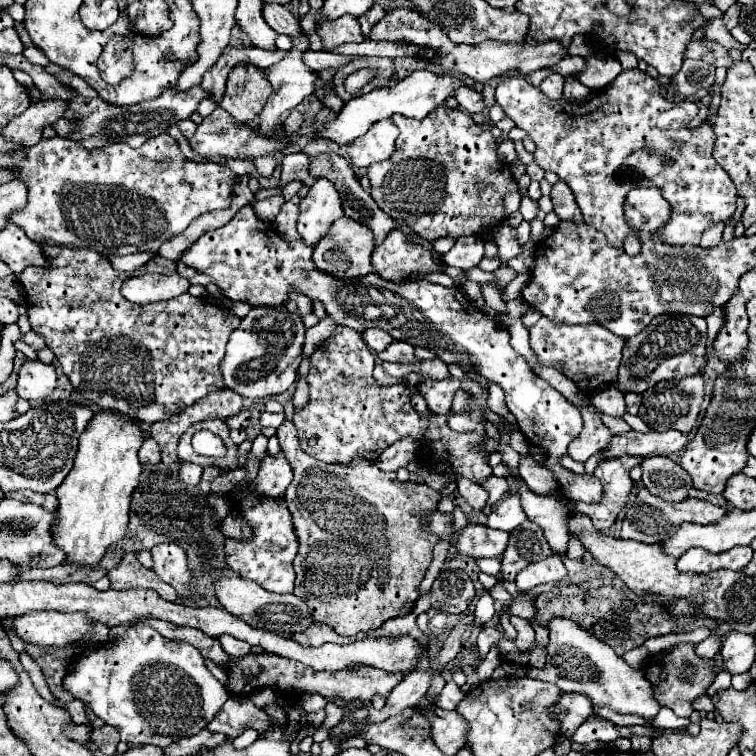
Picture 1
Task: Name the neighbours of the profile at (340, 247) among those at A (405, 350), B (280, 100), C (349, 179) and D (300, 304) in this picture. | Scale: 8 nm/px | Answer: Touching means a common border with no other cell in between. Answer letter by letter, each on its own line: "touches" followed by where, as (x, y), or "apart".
A: apart
B: apart
C: touches (364, 224)
D: apart

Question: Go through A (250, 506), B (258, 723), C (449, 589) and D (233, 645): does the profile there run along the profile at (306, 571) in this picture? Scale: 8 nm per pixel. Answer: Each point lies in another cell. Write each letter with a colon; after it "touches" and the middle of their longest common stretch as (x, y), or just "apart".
A: touches (296, 540)
B: apart
C: touches (414, 602)
D: apart

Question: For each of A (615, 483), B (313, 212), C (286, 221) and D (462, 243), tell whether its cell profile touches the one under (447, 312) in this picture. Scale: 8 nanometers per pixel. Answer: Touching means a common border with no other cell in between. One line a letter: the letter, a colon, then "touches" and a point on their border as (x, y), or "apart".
A: touches (601, 496)
B: touches (304, 242)
C: touches (281, 236)
D: apart

